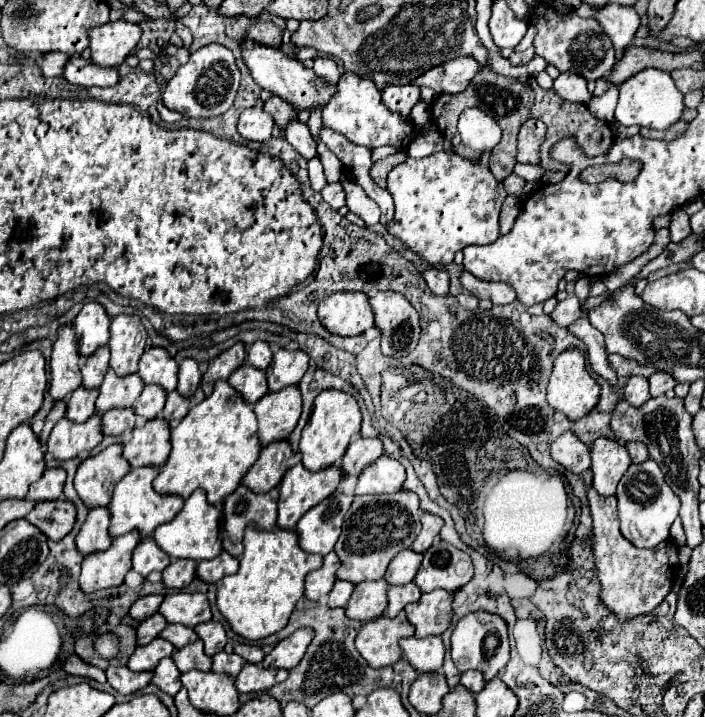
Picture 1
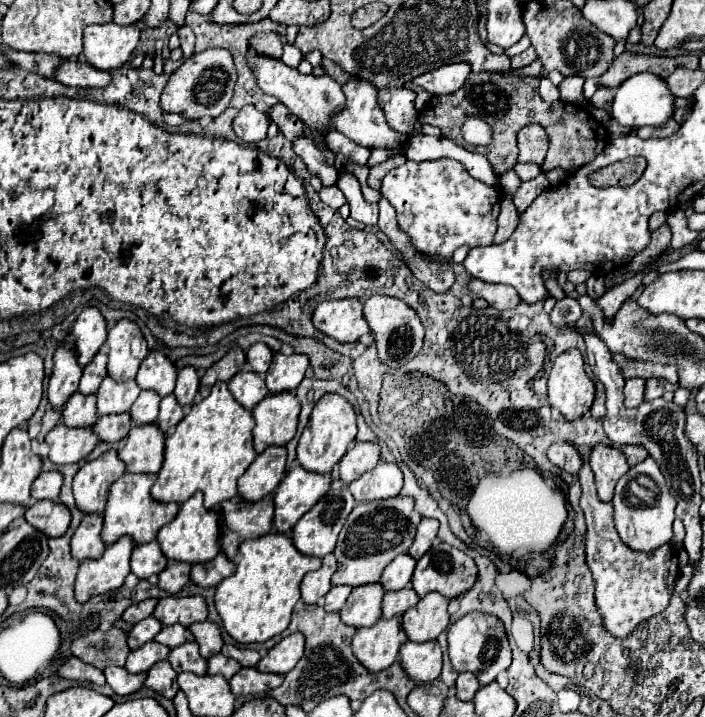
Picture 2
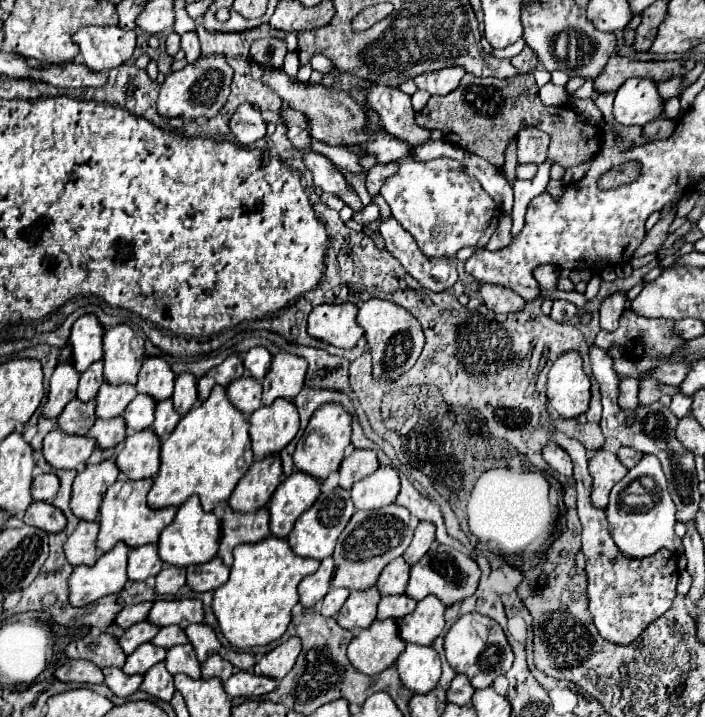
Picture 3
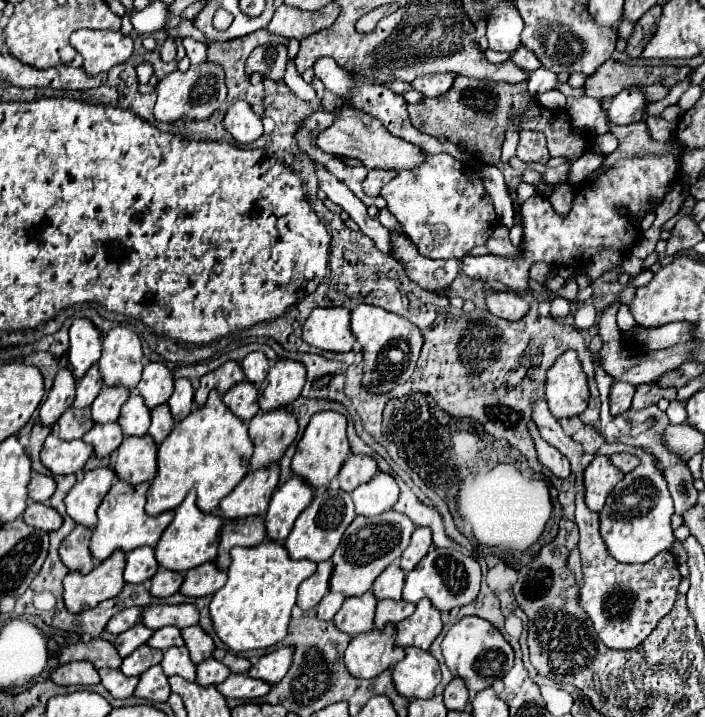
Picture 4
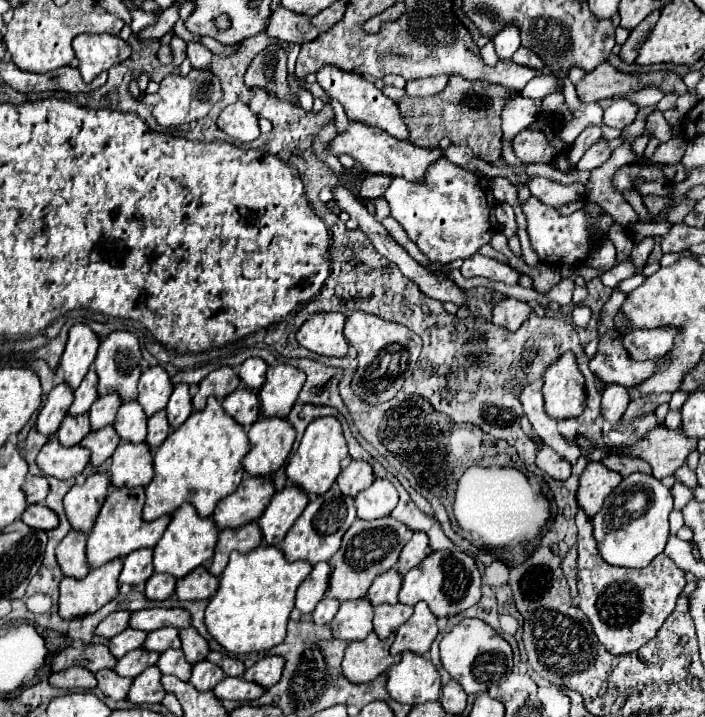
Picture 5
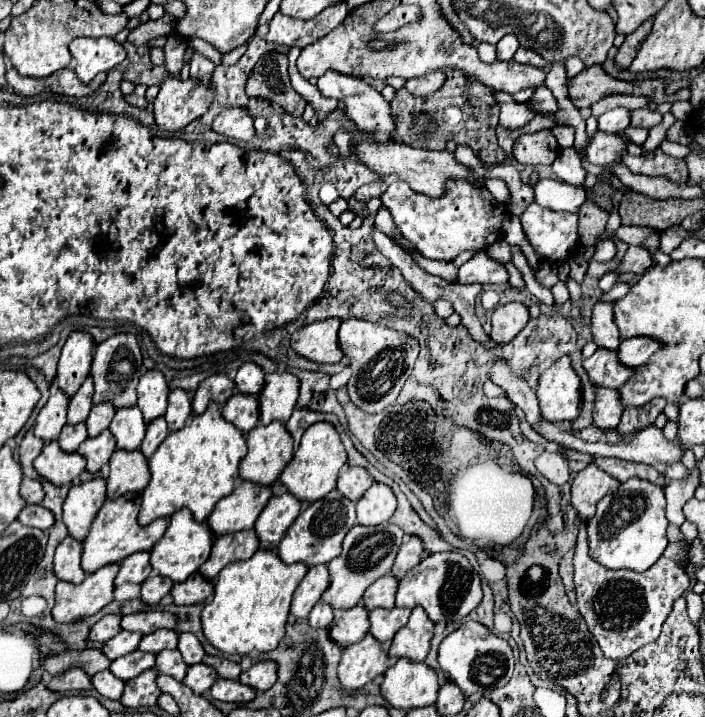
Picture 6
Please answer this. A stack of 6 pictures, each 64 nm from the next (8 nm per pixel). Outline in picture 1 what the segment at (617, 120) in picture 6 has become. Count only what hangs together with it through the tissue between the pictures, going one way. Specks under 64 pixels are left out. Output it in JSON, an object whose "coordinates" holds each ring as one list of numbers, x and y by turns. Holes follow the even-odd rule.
{"coordinates":[[648,68,620,84,620,100,616,106,616,120,622,126,636,124,636,126,654,128,654,130,668,130,672,124,676,124,682,118,684,108,686,108,684,94,676,88,672,74,658,70,658,68]]}

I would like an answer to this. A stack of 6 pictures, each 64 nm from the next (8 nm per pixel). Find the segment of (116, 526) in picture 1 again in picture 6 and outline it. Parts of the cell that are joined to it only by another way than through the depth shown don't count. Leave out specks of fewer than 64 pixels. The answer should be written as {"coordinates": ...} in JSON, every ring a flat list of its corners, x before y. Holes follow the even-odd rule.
{"coordinates":[[118,496,118,498,108,498,104,502,104,506,100,508,100,512,96,514,90,534,84,540,84,550,82,550,82,568,86,574,96,572,98,568,112,564,112,562,122,562,126,556,140,552,140,550,152,550,154,544,162,538,166,526,168,526,168,518,160,518,154,520,148,526,140,526,138,524,138,510,140,504,136,504,134,500,130,500,128,496]]}

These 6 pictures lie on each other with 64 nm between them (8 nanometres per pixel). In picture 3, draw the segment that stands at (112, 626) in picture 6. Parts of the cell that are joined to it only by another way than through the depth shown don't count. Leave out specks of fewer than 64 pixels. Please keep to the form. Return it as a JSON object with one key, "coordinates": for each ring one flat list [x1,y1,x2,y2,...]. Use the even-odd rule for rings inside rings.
{"coordinates":[[140,602,140,604,134,604,134,606,126,606,118,616,116,616,116,624,122,626,122,628,130,628,132,624,144,620,148,616,152,608,152,602]]}

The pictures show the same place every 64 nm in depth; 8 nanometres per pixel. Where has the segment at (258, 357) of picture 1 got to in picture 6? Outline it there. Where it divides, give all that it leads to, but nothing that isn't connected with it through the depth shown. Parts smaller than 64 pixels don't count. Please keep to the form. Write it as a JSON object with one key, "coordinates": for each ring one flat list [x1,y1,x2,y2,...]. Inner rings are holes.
{"coordinates":[[244,362,234,378,238,392,258,394,264,386,264,370,256,362]]}

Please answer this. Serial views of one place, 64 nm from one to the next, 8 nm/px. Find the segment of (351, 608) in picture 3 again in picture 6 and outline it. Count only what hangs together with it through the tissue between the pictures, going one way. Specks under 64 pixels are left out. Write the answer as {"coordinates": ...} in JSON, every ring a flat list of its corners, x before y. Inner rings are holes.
{"coordinates":[[354,606,348,610,336,610,334,622,330,626,332,640,340,642,342,648,348,644,356,644,362,640,362,636,370,630,370,618,368,618,366,606]]}

